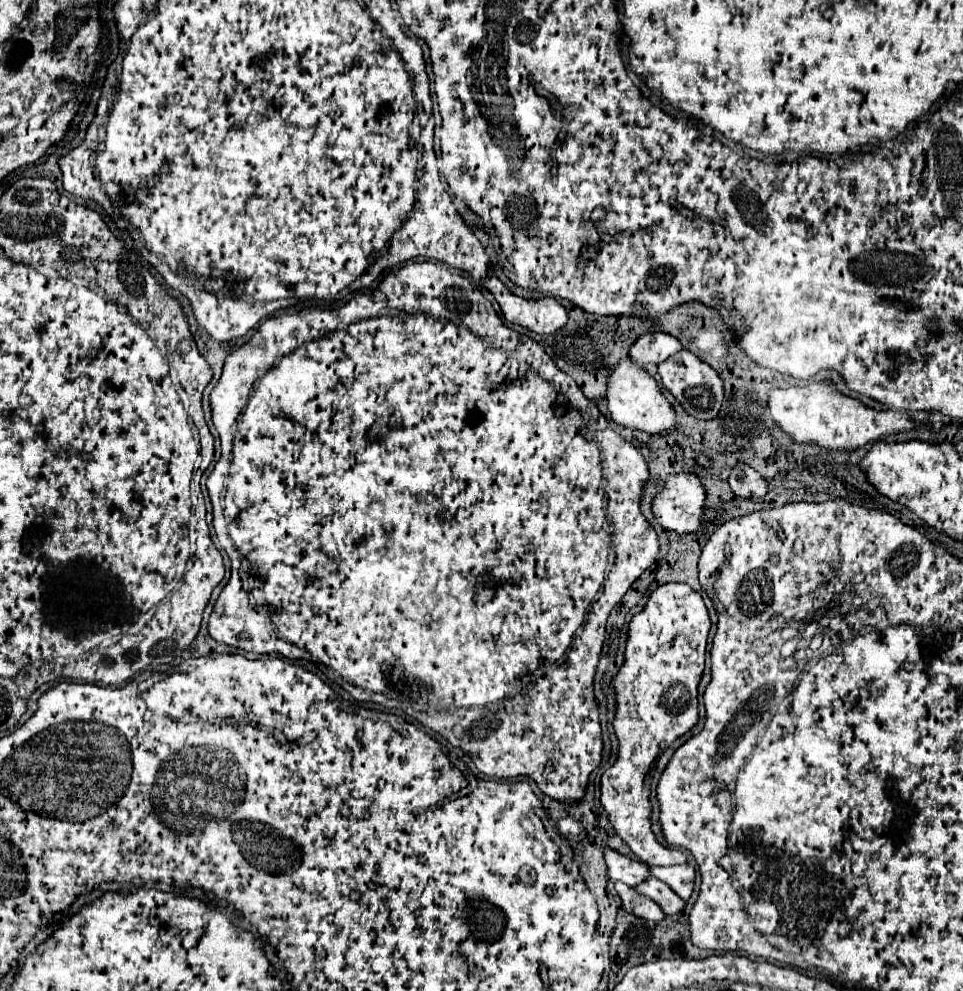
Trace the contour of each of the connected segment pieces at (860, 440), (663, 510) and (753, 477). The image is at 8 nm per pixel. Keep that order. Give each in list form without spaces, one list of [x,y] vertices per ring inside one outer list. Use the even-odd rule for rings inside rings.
[[[826,381],[792,385],[788,389],[770,389],[768,393],[768,411],[776,425],[798,445],[818,445],[828,451],[854,451],[860,449],[884,435],[898,435],[920,427],[908,415],[900,415],[896,411],[876,411],[862,405],[858,399],[842,395],[836,385]],[[814,415],[814,419],[812,419]],[[810,427],[810,429],[808,429]]]
[[[690,471],[670,475],[652,501],[652,513],[658,523],[676,533],[696,531],[702,521],[702,509],[704,487]]]
[[[736,463],[736,467],[732,469],[732,473],[728,477],[728,483],[730,483],[732,491],[740,497],[762,499],[768,493],[766,479],[746,463]]]

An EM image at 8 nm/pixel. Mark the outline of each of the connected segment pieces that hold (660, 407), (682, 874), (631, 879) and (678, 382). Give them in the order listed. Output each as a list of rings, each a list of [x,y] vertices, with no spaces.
[[[622,357],[612,369],[612,373],[608,375],[606,401],[608,401],[612,421],[616,421],[622,427],[640,429],[650,435],[676,427],[674,409],[670,407],[666,397],[660,393],[658,383],[648,375],[648,371],[642,365],[636,365],[636,361],[632,361],[630,357]]]
[[[686,863],[686,865],[672,865],[672,867],[650,867],[650,873],[664,881],[674,893],[678,893],[684,901],[688,901],[688,897],[692,895],[694,889],[694,869]]]
[[[604,847],[604,861],[608,867],[608,877],[612,881],[622,881],[630,887],[636,887],[640,881],[644,881],[650,875],[648,865],[644,865],[642,861],[630,859],[610,847]]]
[[[682,349],[678,357],[668,357],[668,361],[662,361],[658,365],[658,373],[662,377],[664,387],[676,397],[676,401],[692,417],[696,417],[696,419],[712,419],[712,417],[716,417],[720,413],[722,399],[724,399],[722,381],[718,377],[718,373],[708,363],[704,363],[702,359],[698,359],[690,351]]]

